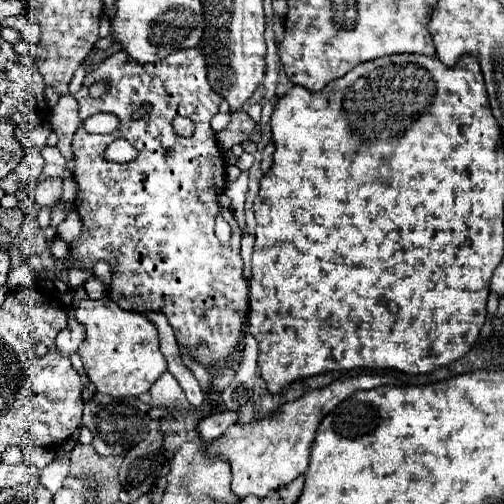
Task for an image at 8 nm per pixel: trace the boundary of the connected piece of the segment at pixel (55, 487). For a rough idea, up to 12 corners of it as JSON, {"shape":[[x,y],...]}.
{"shape":[[56,456],[40,470],[42,484],[52,494],[70,472],[70,458]]}

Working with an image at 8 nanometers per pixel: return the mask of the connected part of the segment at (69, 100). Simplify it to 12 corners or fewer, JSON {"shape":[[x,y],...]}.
{"shape":[[64,94],[50,114],[56,148],[72,160],[70,140],[82,124],[78,102]]}

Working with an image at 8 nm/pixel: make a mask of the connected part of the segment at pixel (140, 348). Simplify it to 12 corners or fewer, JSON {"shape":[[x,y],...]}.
{"shape":[[110,296],[82,300],[96,392],[140,396],[166,372],[158,330]]}

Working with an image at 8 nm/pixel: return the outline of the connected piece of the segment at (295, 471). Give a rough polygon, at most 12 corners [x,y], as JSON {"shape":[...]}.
{"shape":[[360,374],[312,390],[250,428],[206,444],[232,468],[232,492],[264,498],[304,474],[320,420]]}

